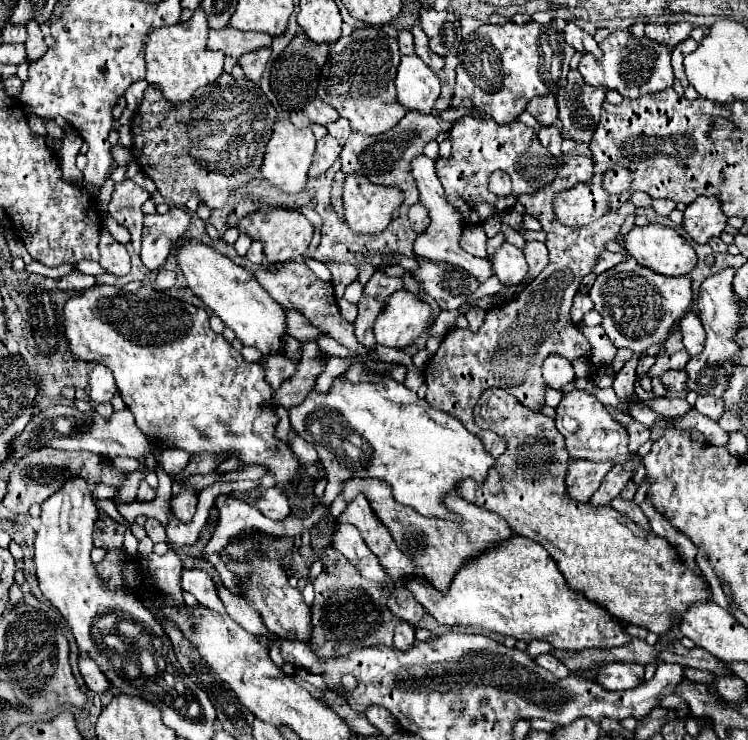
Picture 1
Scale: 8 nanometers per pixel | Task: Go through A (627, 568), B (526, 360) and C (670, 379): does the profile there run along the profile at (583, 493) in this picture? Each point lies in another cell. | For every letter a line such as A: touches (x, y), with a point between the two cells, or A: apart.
A: touches (565, 488)
B: apart
C: apart

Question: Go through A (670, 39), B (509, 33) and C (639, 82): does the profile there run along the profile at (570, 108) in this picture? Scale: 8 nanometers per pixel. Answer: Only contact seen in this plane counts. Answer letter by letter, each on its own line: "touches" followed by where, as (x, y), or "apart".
A: apart
B: touches (565, 84)
C: touches (589, 84)

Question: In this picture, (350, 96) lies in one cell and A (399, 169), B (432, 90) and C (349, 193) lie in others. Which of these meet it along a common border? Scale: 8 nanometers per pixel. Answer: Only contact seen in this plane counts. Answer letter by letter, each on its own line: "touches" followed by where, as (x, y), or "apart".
A: touches (381, 132)
B: touches (395, 87)
C: apart

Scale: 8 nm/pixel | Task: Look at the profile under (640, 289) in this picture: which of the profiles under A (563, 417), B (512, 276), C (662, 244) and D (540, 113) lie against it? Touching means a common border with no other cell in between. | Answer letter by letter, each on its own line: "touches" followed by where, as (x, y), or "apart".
A: apart
B: apart
C: touches (654, 270)
D: apart

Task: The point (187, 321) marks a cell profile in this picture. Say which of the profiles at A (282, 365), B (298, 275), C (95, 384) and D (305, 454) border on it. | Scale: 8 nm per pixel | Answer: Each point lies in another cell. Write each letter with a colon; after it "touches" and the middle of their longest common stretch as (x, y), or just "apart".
A: touches (265, 376)
B: apart
C: touches (110, 372)
D: touches (294, 453)

